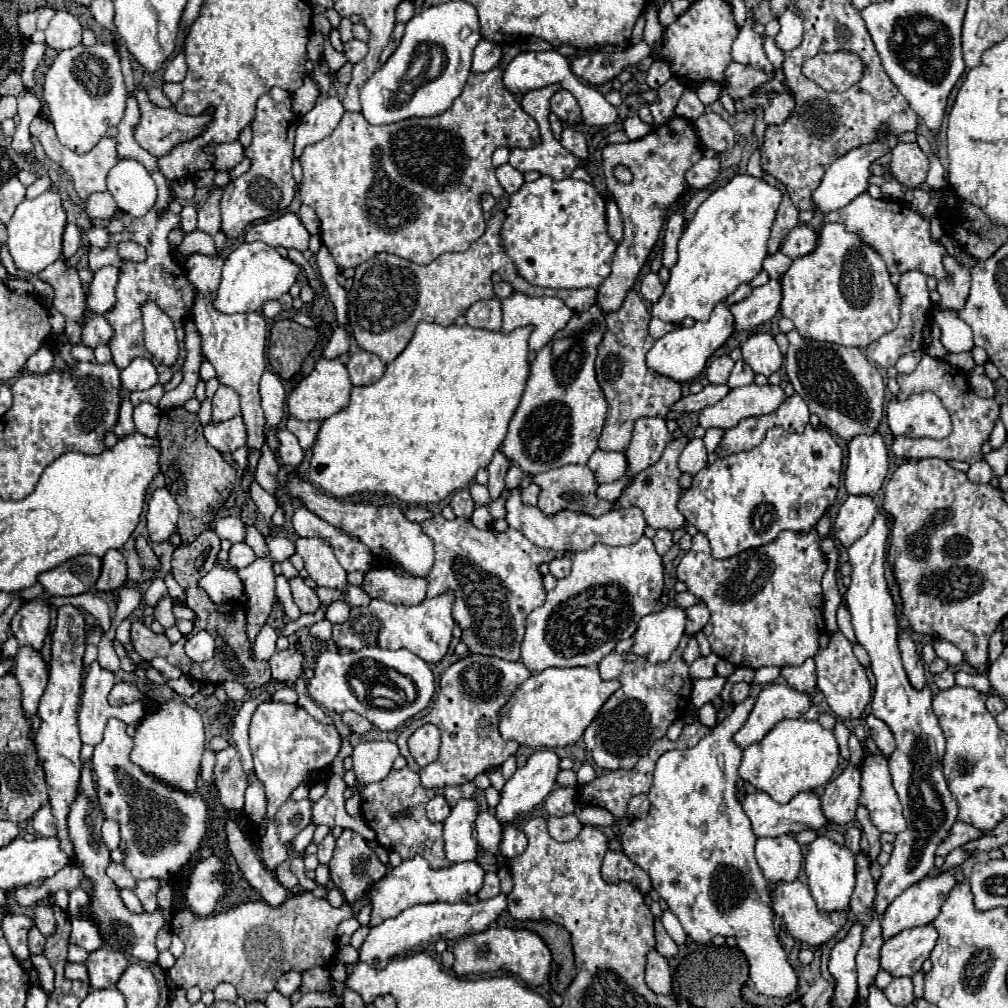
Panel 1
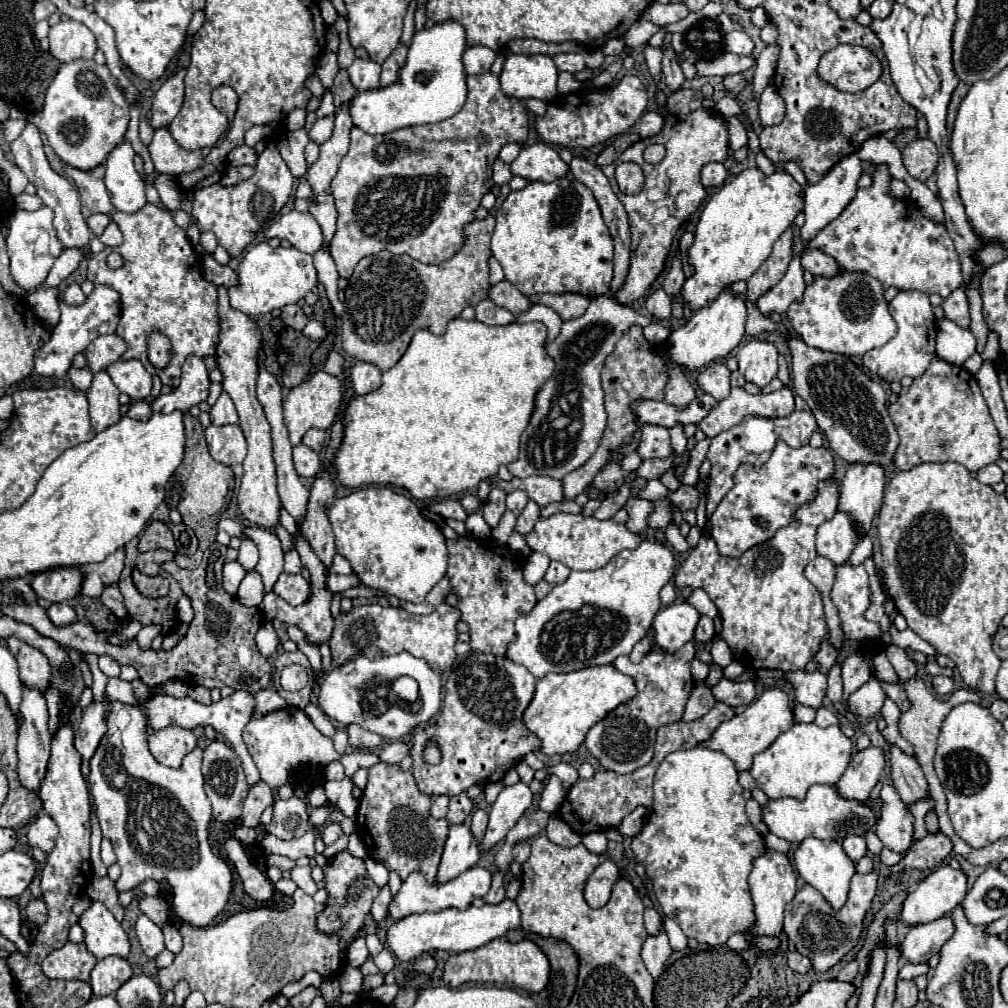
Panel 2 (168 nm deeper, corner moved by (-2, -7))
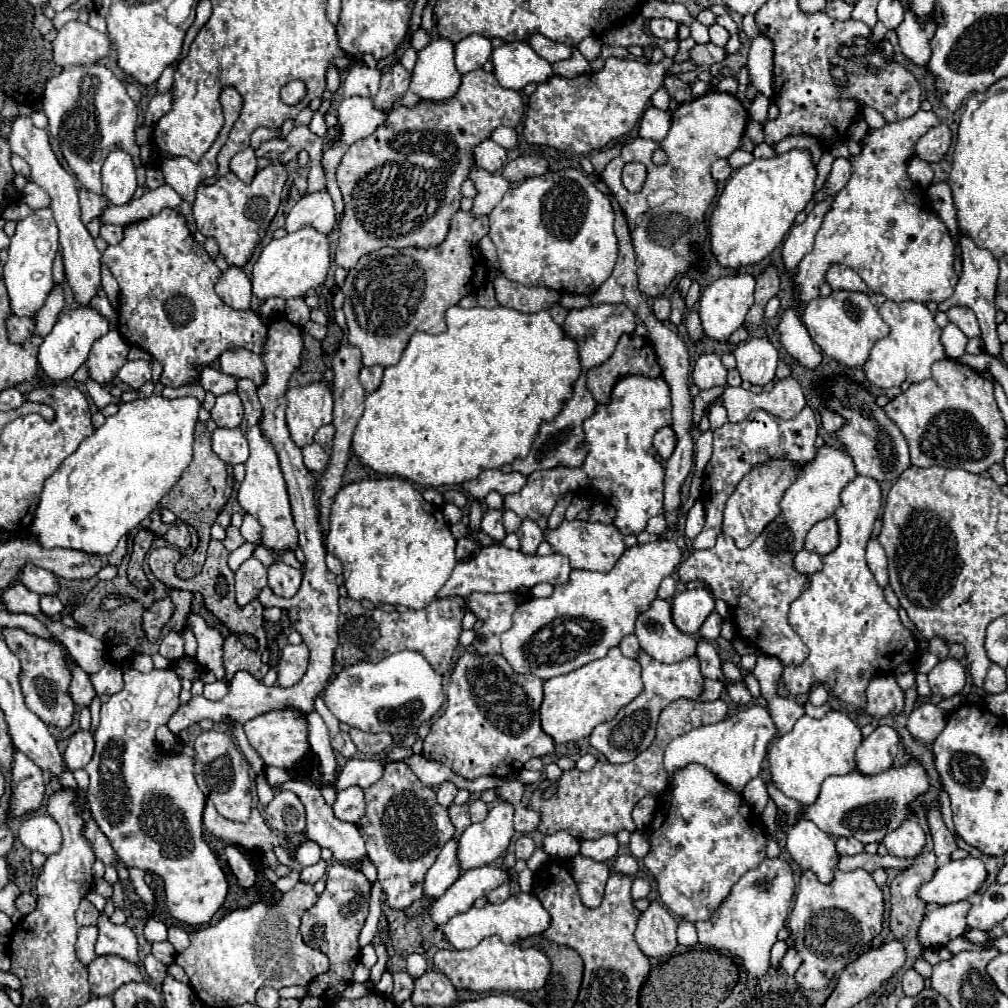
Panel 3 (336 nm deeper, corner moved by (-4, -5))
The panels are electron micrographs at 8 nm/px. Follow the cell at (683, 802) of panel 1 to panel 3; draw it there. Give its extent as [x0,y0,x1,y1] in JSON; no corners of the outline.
[644,763,766,923]

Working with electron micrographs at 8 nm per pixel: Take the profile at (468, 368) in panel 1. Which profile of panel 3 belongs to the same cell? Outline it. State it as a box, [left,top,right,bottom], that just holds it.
[352,305,582,487]

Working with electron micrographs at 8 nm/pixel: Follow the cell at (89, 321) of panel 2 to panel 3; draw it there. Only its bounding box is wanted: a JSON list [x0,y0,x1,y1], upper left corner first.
[38,307,108,381]

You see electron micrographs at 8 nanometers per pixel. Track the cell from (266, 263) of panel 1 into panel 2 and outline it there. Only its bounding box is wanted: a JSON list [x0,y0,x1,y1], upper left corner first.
[228,243,318,317]

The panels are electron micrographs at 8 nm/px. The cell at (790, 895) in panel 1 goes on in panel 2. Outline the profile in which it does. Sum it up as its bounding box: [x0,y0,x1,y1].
[784,871,878,971]

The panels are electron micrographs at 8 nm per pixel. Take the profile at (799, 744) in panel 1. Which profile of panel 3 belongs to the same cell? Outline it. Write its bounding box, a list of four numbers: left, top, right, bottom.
[768,711,862,805]

